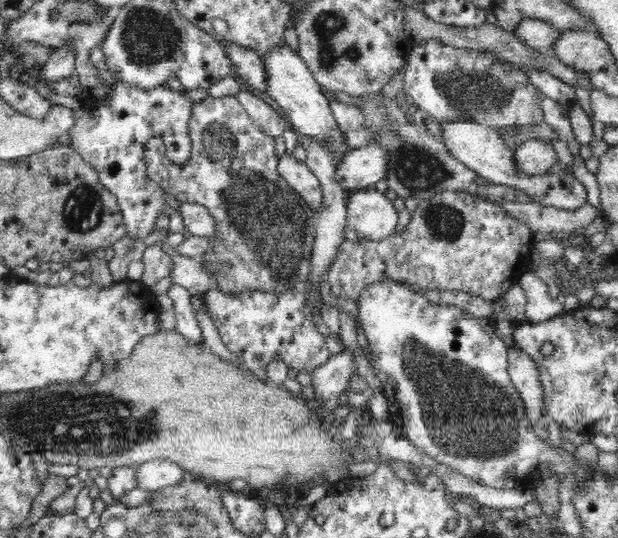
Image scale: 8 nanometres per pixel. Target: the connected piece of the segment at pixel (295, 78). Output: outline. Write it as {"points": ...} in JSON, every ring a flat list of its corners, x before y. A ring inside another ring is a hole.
{"points":[[286,42,284,45,281,43,273,47,261,57,261,60,265,65,267,92,282,107,286,113,284,117,291,124,293,130,310,137,321,138,321,140,329,138,336,151,336,162,340,163,344,154,349,152,348,148,346,148,346,144,342,143,341,130,332,115,330,105,328,105,329,94,316,83,304,60]]}

